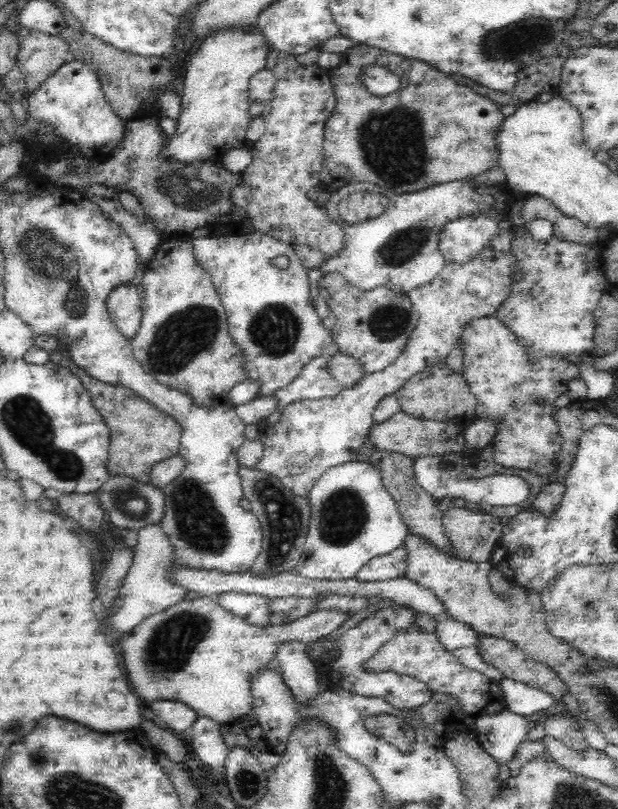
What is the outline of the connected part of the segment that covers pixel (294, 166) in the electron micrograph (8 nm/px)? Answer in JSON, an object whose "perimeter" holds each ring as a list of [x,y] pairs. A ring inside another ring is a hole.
{"perimeter":[[[270,50],[266,57],[266,69],[270,69],[274,73],[274,76],[276,76],[276,84],[272,100],[261,112],[261,116],[265,120],[265,133],[260,137],[260,140],[257,140],[253,144],[249,144],[249,151],[251,152],[253,159],[251,160],[250,166],[245,168],[244,172],[240,173],[241,184],[232,186],[232,190],[230,190],[230,199],[233,202],[234,208],[240,208],[240,210],[243,210],[244,214],[246,214],[246,217],[243,220],[248,220],[252,225],[252,229],[258,231],[258,233],[268,235],[268,237],[273,237],[275,240],[281,241],[282,244],[288,245],[292,248],[294,246],[304,245],[320,250],[328,257],[336,256],[343,247],[343,241],[346,240],[346,233],[344,233],[344,230],[342,230],[342,228],[337,224],[335,218],[328,216],[328,212],[326,212],[325,207],[314,205],[314,202],[308,199],[308,191],[310,188],[321,182],[320,172],[323,161],[325,160],[325,136],[323,135],[323,132],[325,131],[324,128],[326,120],[329,118],[330,112],[334,110],[334,106],[336,104],[333,84],[330,83],[328,72],[326,72],[326,70],[322,70],[322,67],[318,64],[301,65],[298,63],[294,55],[288,53]]]}

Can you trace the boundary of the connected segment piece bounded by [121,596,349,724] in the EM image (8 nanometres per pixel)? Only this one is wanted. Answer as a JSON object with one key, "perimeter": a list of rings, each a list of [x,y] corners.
{"perimeter":[[[213,597],[184,599],[123,633],[124,668],[130,687],[138,697],[176,700],[192,708],[199,718],[230,723],[252,713],[251,680],[263,666],[281,660],[279,646],[286,643],[310,646],[348,619],[348,612],[326,609],[291,623],[271,622],[265,627],[256,627],[222,608]]]}

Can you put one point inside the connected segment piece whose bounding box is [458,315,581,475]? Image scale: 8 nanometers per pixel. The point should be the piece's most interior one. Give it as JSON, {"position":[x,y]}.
{"position":[515,390]}

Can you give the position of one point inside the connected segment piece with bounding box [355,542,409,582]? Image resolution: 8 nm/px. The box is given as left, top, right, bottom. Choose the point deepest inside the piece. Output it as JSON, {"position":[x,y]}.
{"position":[393,565]}

